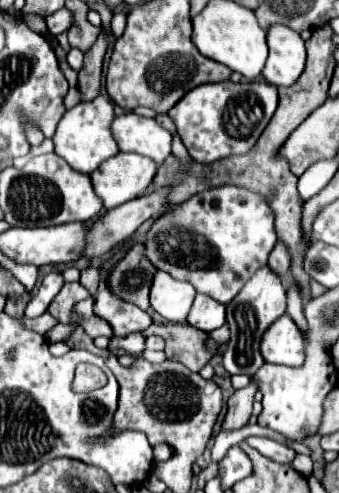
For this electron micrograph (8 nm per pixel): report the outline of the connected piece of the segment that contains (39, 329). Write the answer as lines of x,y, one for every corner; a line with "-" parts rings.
43,313
41,317
37,317
37,319
27,319
27,317
23,317
21,319
21,323
27,327
27,329
31,329
31,331
35,331
35,333
41,333
41,335
45,335
57,321
49,315
49,313

